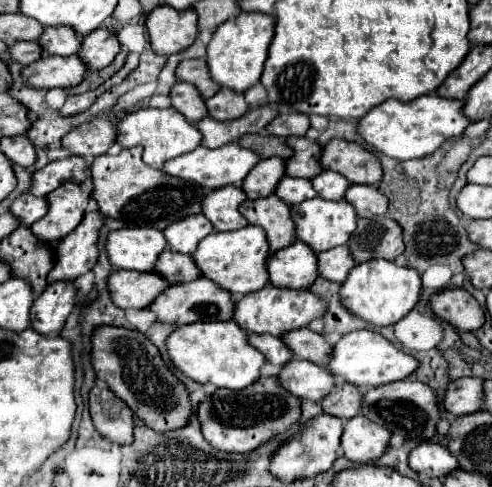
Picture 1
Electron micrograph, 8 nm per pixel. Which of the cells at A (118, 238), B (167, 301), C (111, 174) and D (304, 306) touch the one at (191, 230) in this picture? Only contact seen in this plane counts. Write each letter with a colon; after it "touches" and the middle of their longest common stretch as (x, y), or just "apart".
A: touches (166, 240)
B: apart
C: touches (182, 218)
D: apart

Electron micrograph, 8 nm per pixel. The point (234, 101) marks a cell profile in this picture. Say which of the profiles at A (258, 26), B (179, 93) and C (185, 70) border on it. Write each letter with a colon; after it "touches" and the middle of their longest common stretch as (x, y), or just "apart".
A: touches (232, 89)
B: touches (206, 107)
C: touches (214, 93)

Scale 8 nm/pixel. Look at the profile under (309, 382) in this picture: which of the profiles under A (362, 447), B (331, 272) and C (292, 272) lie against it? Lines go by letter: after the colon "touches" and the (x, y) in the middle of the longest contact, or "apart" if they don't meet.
A: apart
B: apart
C: apart

